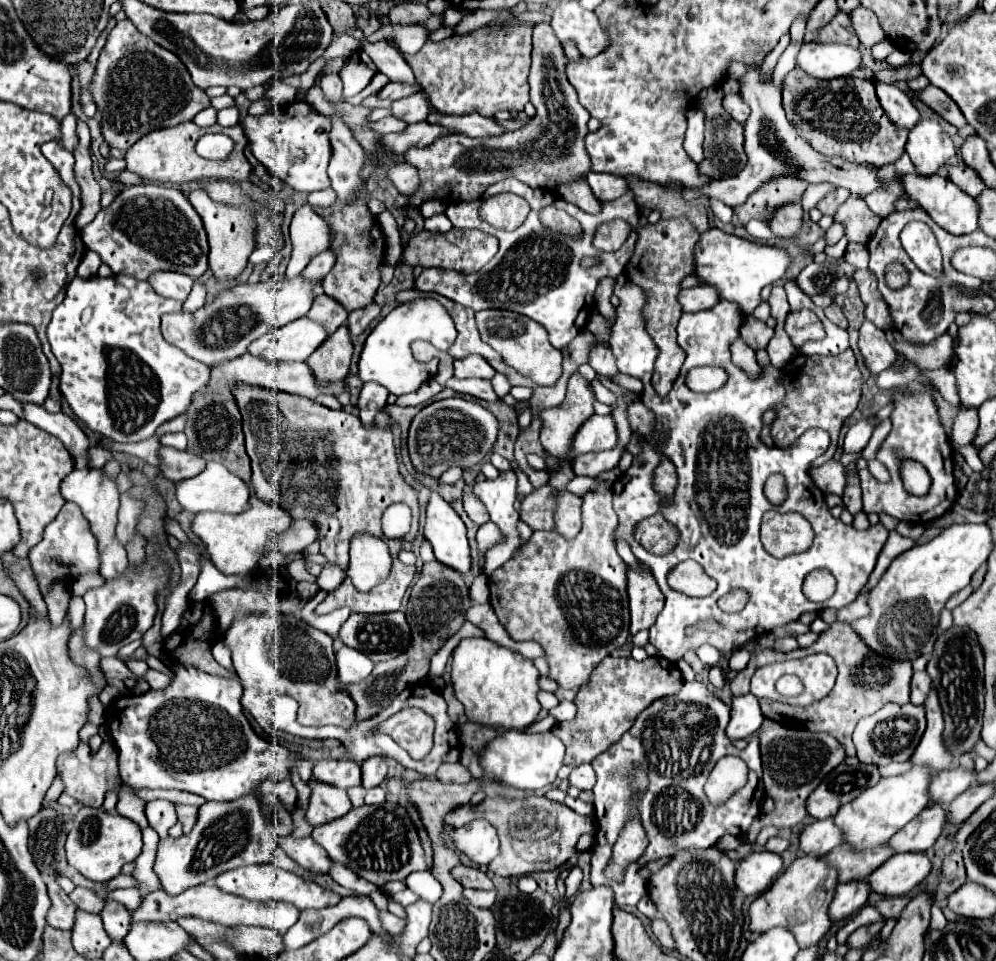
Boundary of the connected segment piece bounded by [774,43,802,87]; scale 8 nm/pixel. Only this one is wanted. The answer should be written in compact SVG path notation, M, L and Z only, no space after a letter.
M790 43L790 45L786 47L786 51L780 55L778 65L776 65L776 69L774 69L774 81L776 81L776 85L782 87L782 77L796 67L796 53L800 51L800 45L802 45L802 43Z

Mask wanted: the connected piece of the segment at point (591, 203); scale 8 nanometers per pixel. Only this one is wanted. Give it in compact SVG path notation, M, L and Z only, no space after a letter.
M574 179L570 183L562 183L562 185L558 185L556 191L564 201L574 203L576 207L580 207L588 213L598 213L598 209L600 209L600 201L592 195L592 189L588 187L586 179Z

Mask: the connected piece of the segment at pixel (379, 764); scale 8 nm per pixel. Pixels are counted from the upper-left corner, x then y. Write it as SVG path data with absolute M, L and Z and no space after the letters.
M368 757L362 763L362 787L372 789L388 777L388 763L384 757Z

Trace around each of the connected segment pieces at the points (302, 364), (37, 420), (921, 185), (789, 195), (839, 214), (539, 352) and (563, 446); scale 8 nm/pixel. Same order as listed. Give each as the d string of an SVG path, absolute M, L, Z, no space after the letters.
M250 353L238 357L238 359L232 359L232 361L226 361L218 367L212 369L212 375L210 375L210 383L208 387L220 387L220 385L226 385L226 387L232 387L234 381L242 381L242 383L248 383L248 385L258 385L258 387L268 387L268 389L274 389L274 391L282 391L282 393L294 393L294 395L302 395L302 397L308 397L308 399L316 399L318 395L332 395L337 397L339 393L344 391L344 382L339 381L336 383L320 383L316 377L314 377L314 371L310 369L306 361L284 361L284 363L270 363L266 359L260 359L260 357L254 357Z
M22 403L22 409L24 409L26 421L30 421L32 425L44 429L46 433L58 437L66 445L66 449L74 457L74 465L78 469L88 467L88 463L86 463L88 439L72 417L68 417L64 413L48 413L42 405L36 405L36 403Z
M908 173L908 175L900 175L900 185L902 185L904 193L908 195L908 199L914 201L920 209L924 209L942 229L956 233L956 235L966 235L966 233L972 233L974 229L978 229L980 205L976 203L974 197L970 197L968 193L958 189L944 175L936 173L930 177L922 177L920 173Z
M784 177L778 181L770 181L770 185L762 185L762 189L758 189L758 193L754 193L754 197L750 197L750 201L746 201L740 207L734 207L734 211L738 213L738 217L744 225L750 219L764 221L778 205L800 199L804 189L806 189L806 181L796 179L796 177L792 177L792 179Z
M850 195L834 213L834 221L846 223L846 237L852 243L866 243L874 235L874 229L878 229L878 221L882 221L882 217L874 215L866 201Z
M486 309L476 313L476 325L482 341L486 341L492 349L496 349L506 361L506 365L516 369L520 375L532 379L536 385L554 385L560 379L562 353L550 345L548 331L540 323L514 311Z
M576 371L572 373L572 377L568 379L568 391L566 391L566 399L562 401L560 407L556 409L546 409L542 411L542 433L540 433L540 441L544 445L544 449L554 455L554 457L568 457L572 459L574 453L572 453L572 441L574 441L574 435L578 433L578 429L594 415L594 391L590 389L590 383Z

